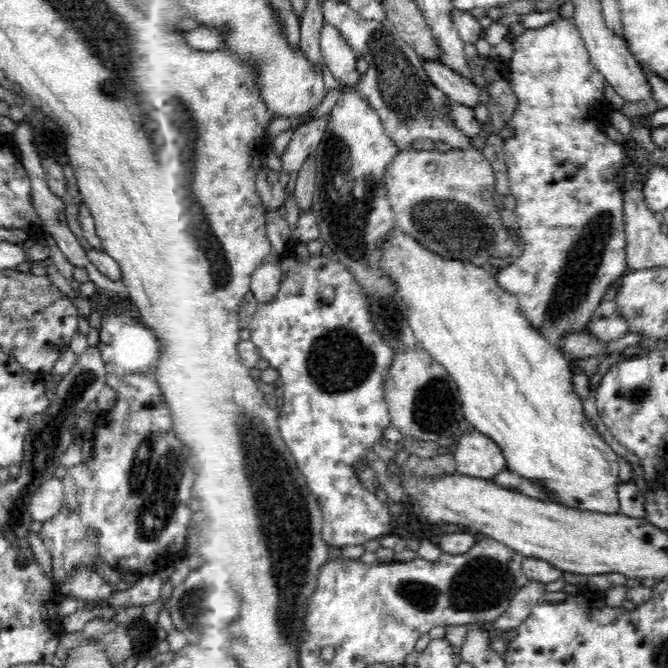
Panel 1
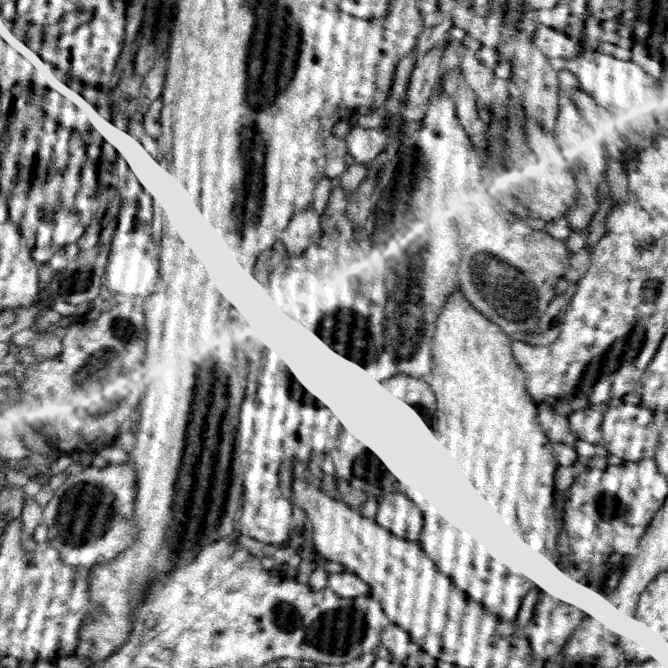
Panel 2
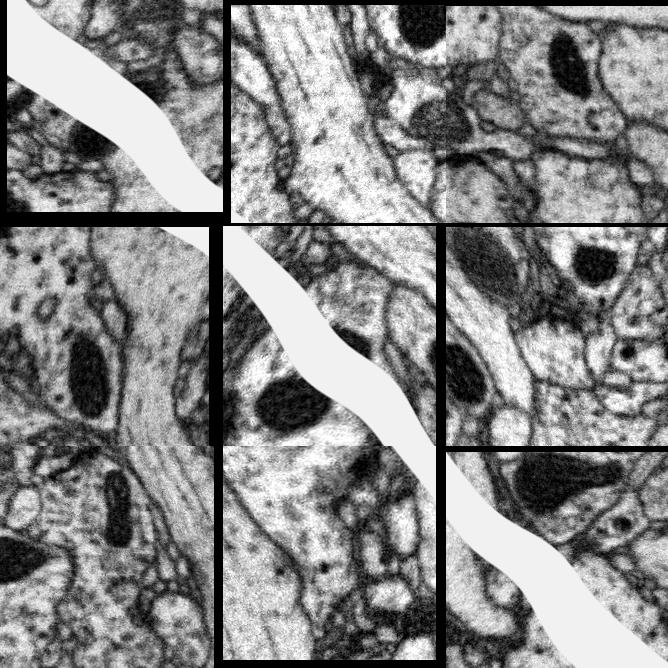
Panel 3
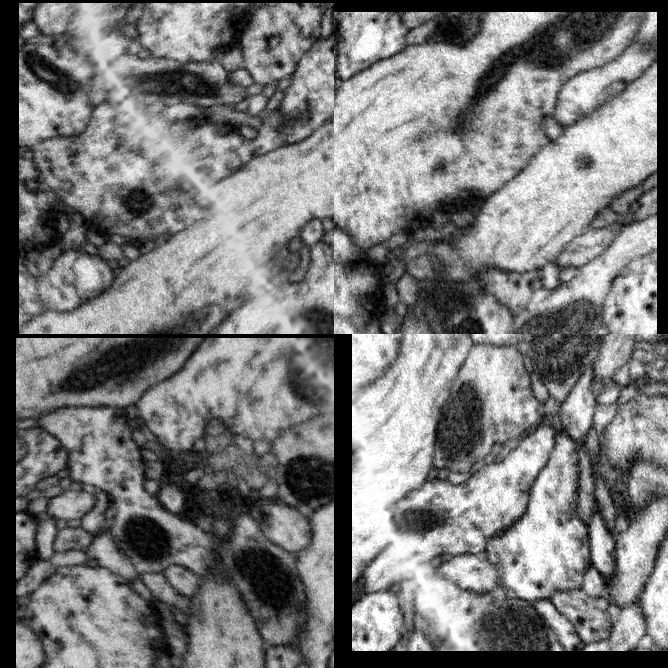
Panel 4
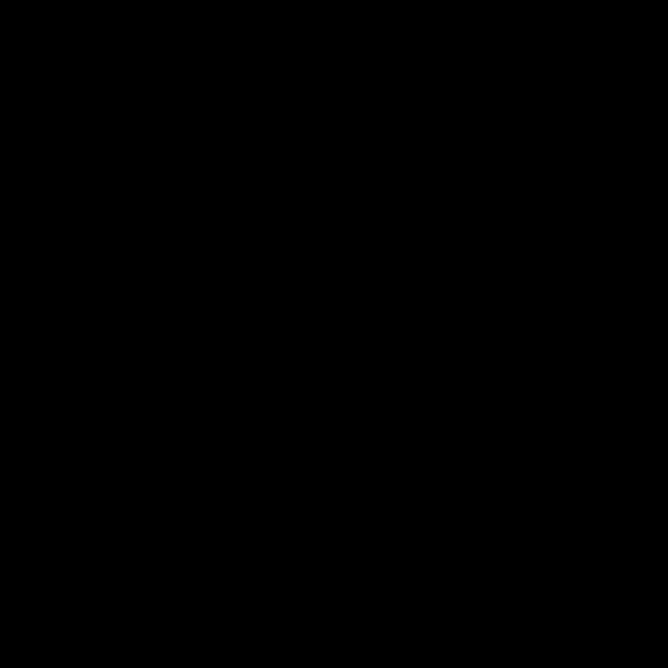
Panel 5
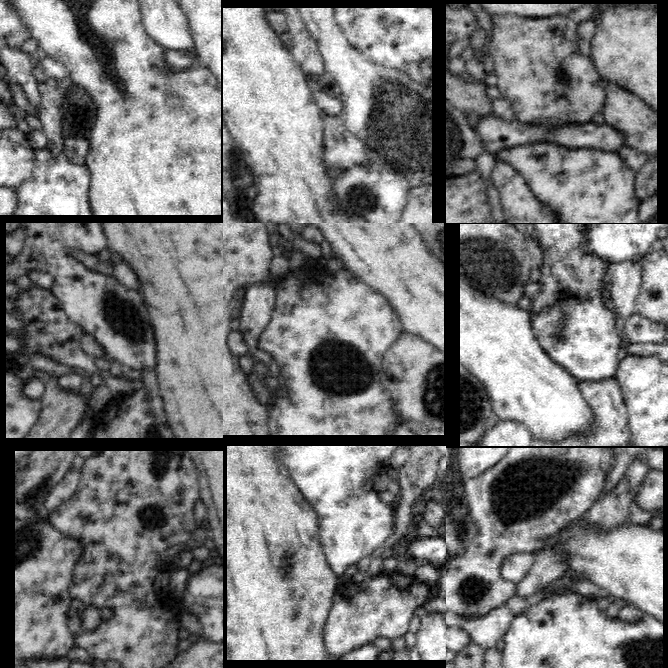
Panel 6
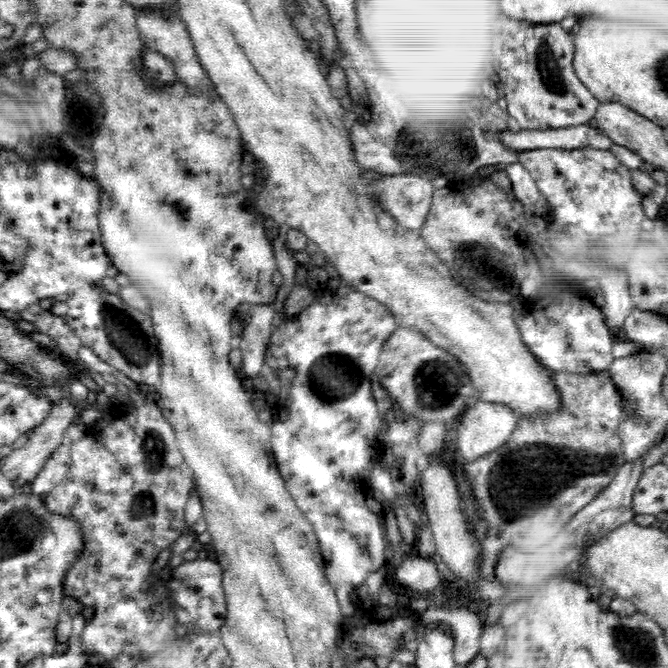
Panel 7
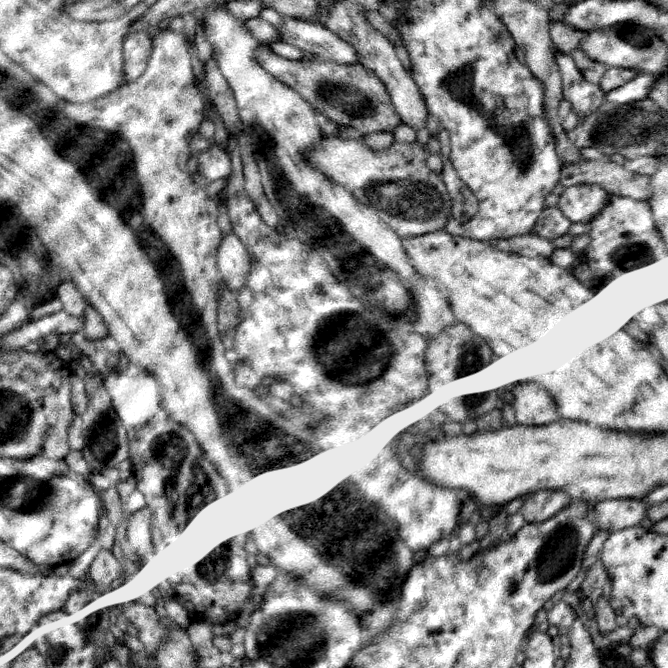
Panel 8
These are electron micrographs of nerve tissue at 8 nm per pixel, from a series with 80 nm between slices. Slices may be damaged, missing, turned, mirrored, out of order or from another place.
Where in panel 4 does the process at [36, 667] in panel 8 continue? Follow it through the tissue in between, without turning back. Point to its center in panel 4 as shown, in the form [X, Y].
[51, 16]

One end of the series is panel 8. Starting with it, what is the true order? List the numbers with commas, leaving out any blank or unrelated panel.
8, 2, 1, 4, 6, 7, 3

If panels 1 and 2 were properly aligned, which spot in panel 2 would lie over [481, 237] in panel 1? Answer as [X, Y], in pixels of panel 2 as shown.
[526, 316]

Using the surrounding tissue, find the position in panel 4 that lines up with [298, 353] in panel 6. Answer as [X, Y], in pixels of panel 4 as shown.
[315, 296]

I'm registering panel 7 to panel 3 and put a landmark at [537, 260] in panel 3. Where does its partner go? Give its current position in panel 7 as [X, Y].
[540, 257]

